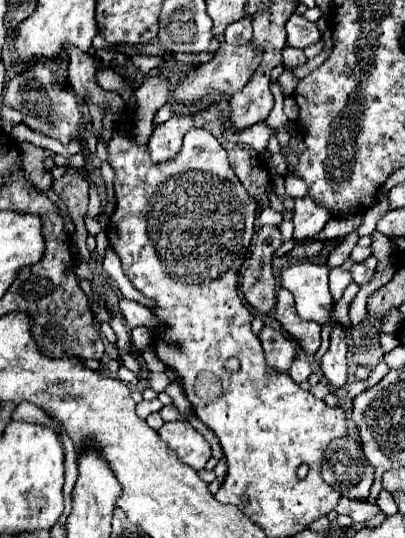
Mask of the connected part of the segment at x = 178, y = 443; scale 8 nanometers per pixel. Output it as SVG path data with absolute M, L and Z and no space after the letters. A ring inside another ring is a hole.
M167 421L157 433L177 453L181 463L193 469L203 469L211 457L209 443L187 421Z

